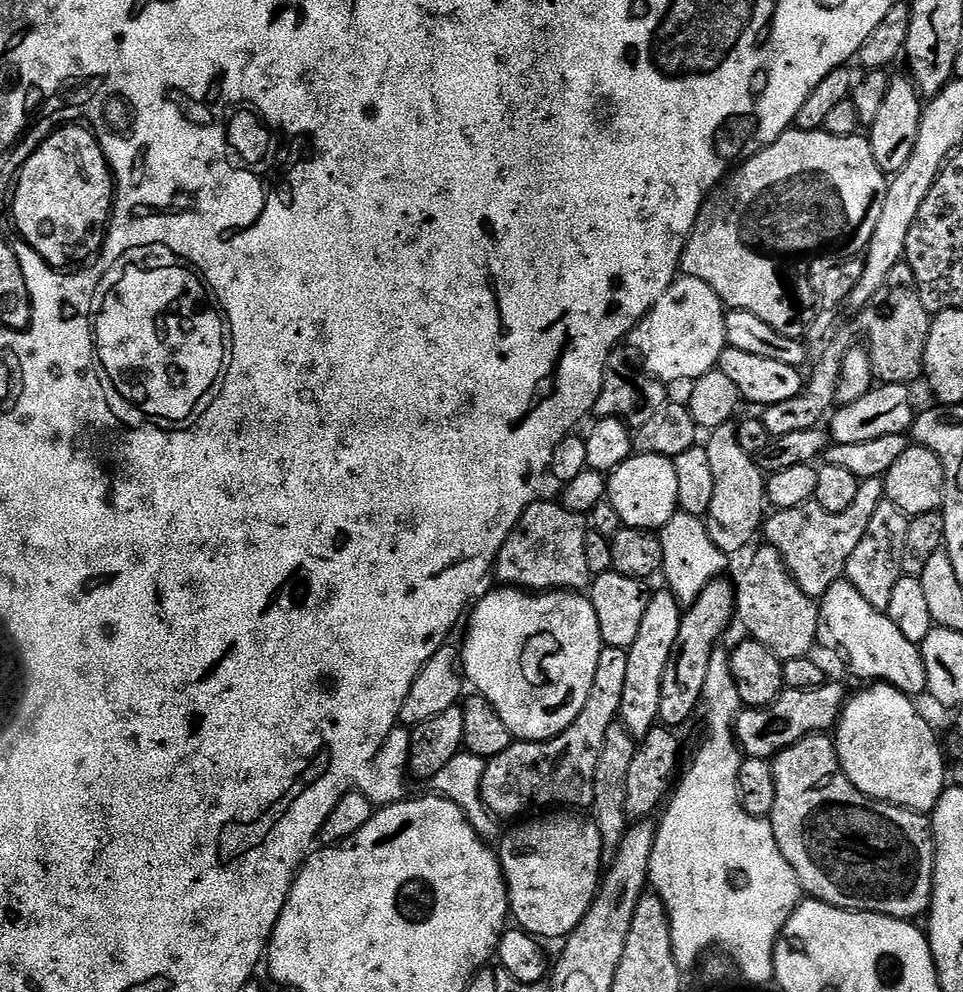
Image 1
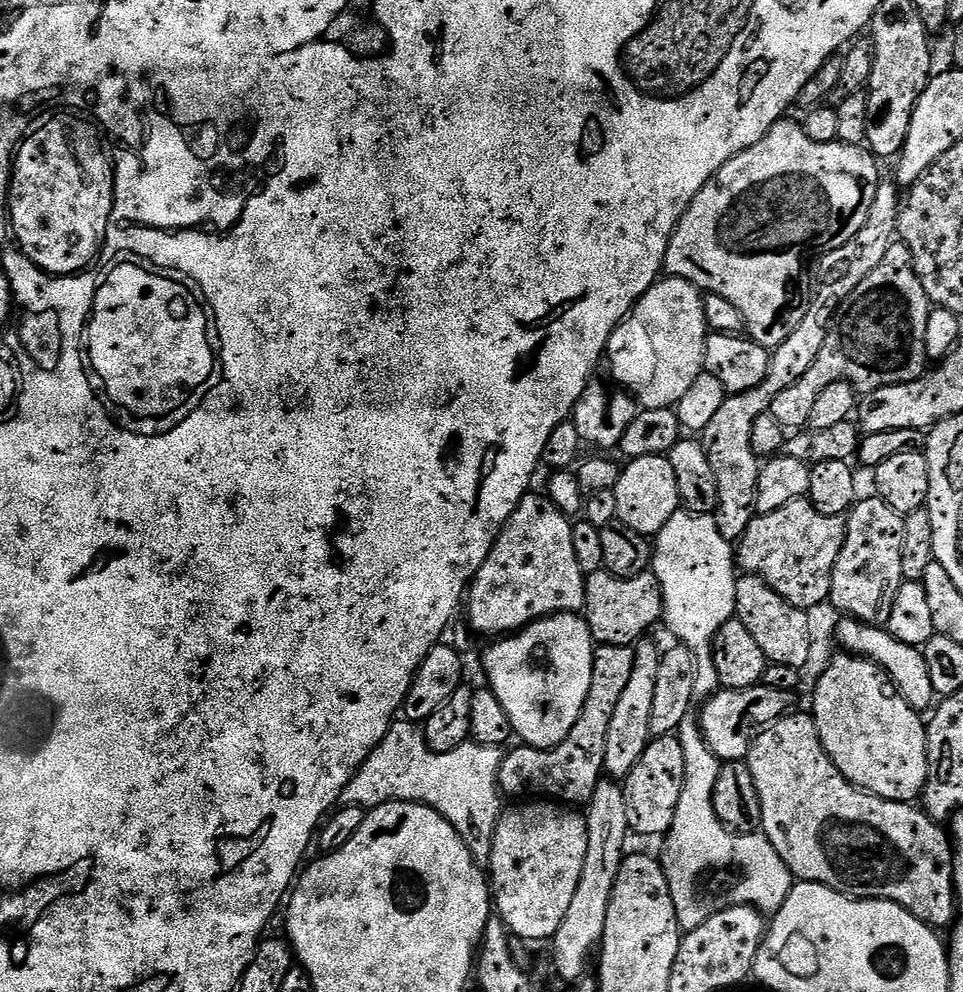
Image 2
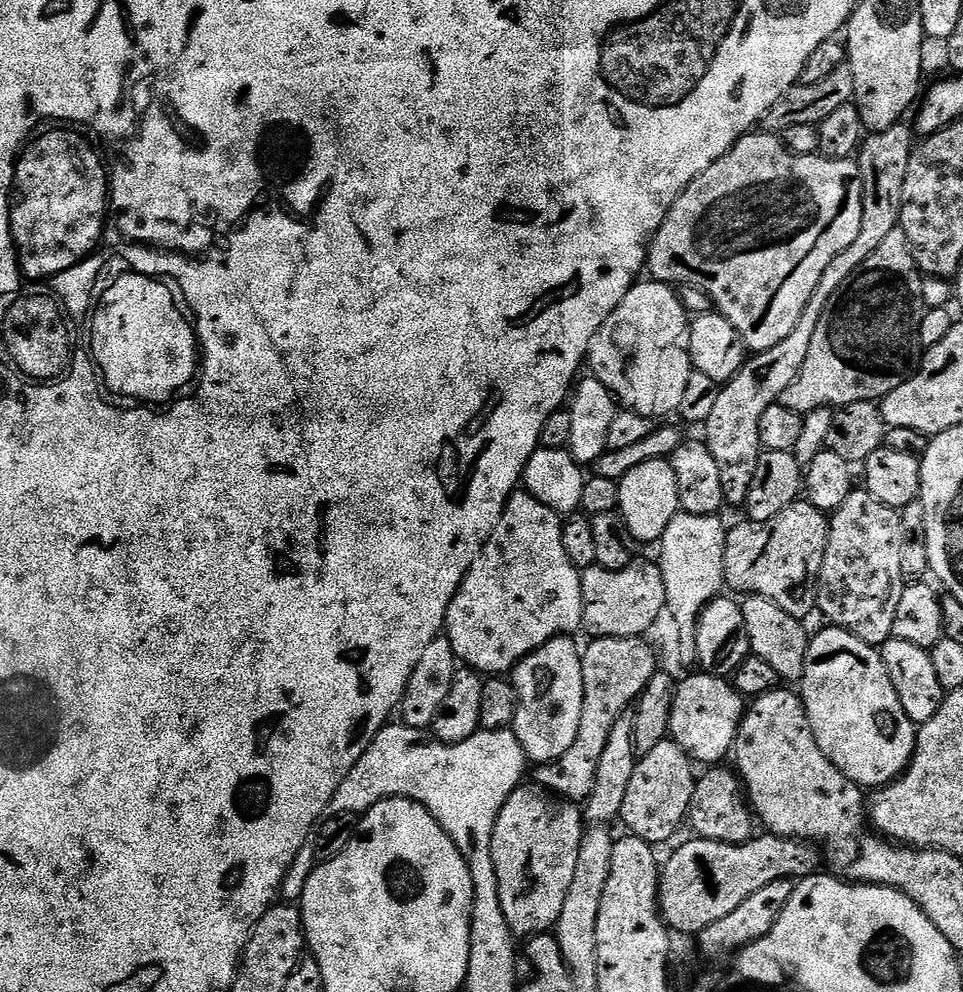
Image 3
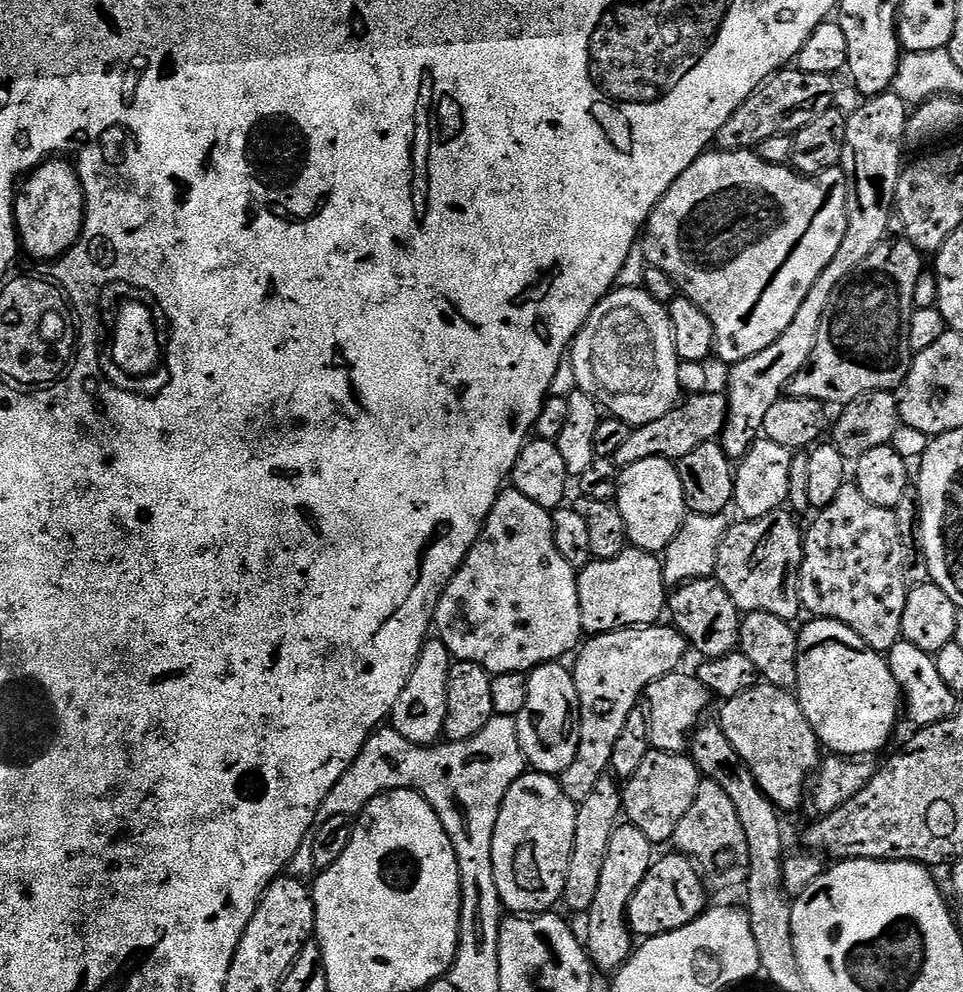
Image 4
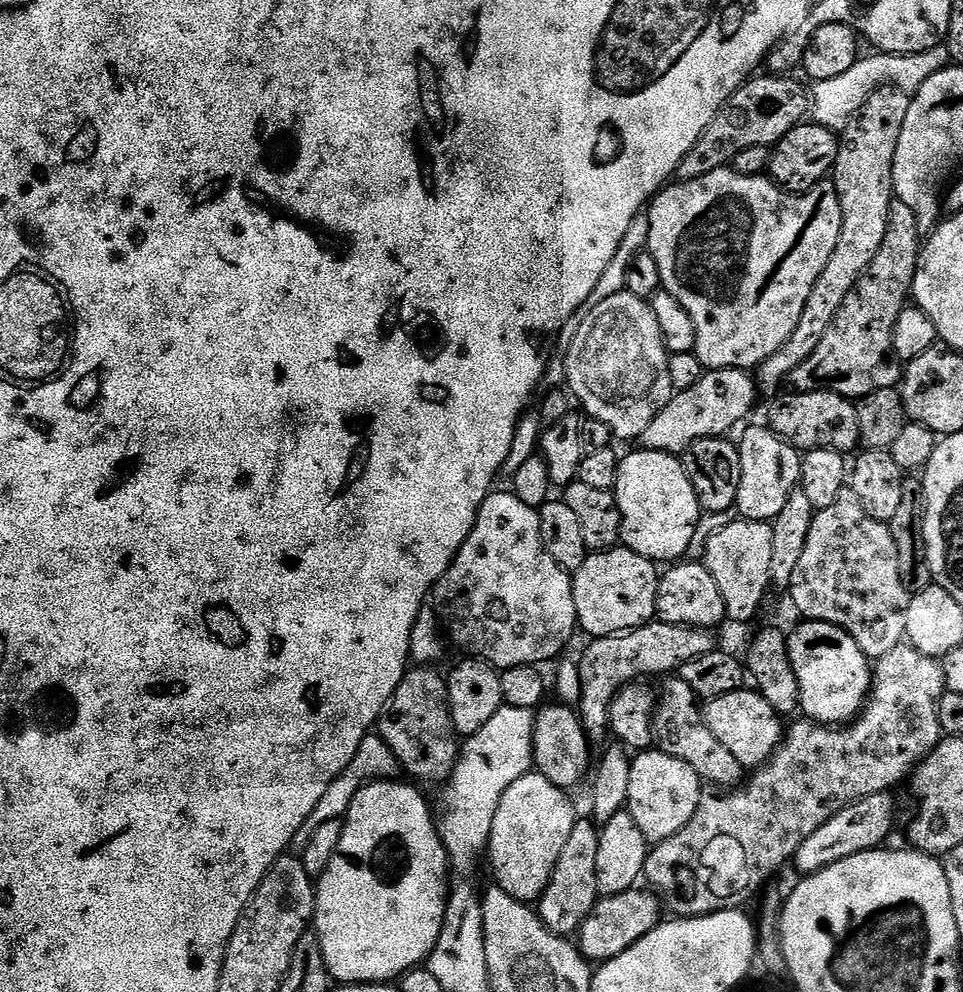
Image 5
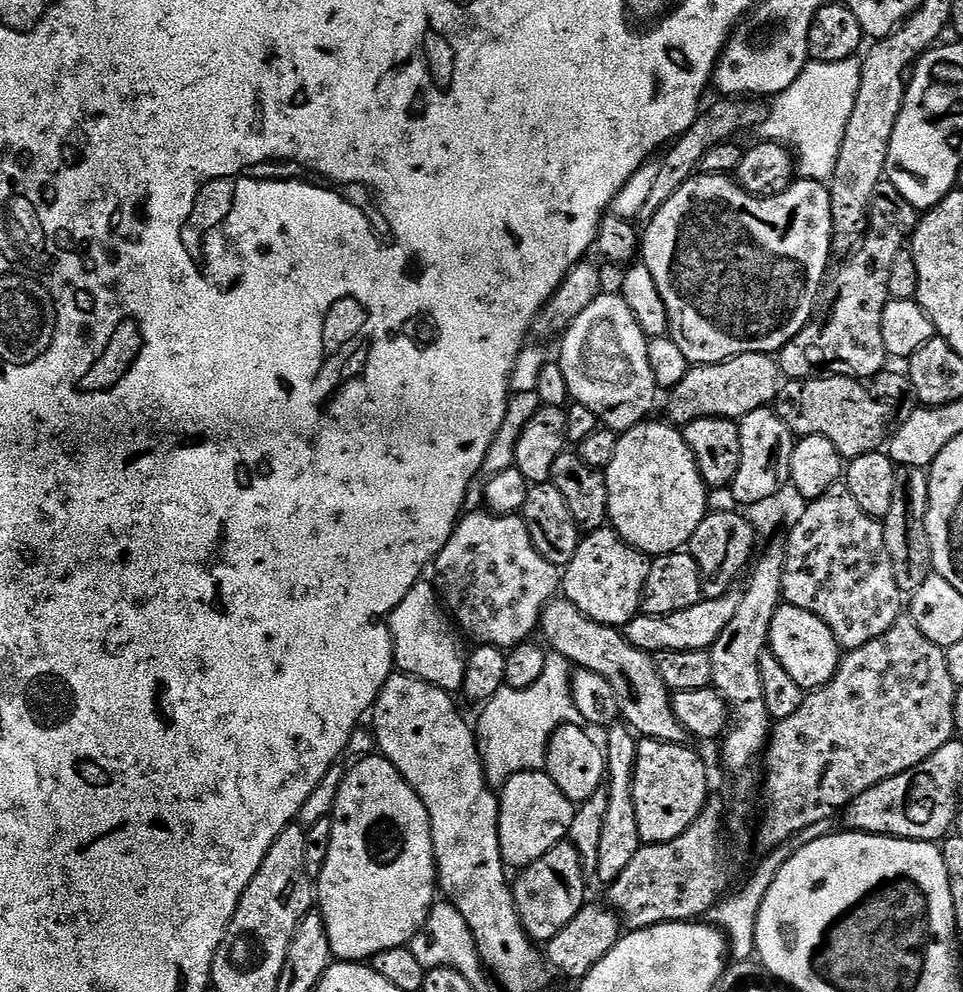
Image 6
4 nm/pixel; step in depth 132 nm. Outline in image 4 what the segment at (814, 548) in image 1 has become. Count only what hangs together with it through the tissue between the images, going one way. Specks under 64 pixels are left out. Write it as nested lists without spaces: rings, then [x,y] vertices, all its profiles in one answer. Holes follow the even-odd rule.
[[[779,508],[757,520],[741,519],[740,524],[733,523],[722,538],[714,579],[724,587],[726,594],[730,594],[730,598],[734,598],[734,606],[738,606],[741,613],[765,612],[789,622],[801,615],[800,567],[804,557],[804,538],[795,518],[791,511]]]

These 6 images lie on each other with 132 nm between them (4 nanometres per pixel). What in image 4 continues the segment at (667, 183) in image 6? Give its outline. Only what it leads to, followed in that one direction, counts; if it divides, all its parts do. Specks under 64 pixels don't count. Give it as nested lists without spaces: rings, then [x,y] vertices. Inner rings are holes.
[[[795,66],[785,67],[776,72],[722,126],[715,143],[726,152],[743,152],[755,150],[766,138],[774,138],[774,134],[794,134],[802,130],[802,126],[810,126],[818,114],[826,114],[837,103],[836,83],[833,77],[826,74],[806,74]]]

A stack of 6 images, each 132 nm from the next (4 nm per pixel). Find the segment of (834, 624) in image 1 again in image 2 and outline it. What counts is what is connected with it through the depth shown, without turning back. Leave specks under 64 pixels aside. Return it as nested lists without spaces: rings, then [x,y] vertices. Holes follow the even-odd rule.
[[[840,618],[836,624],[836,640],[841,644],[845,653],[862,656],[873,660],[886,675],[892,679],[896,689],[911,708],[917,710],[931,709],[937,699],[934,682],[930,682],[930,670],[926,670],[926,658],[921,649],[906,646],[906,642],[898,642],[888,633],[887,627],[874,624],[863,624],[861,620]]]

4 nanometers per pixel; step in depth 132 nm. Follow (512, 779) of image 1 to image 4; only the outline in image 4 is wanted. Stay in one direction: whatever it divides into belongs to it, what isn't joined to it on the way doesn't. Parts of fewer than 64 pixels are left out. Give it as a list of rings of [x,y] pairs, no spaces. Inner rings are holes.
[[[657,622],[647,626],[641,626],[638,628],[619,628],[613,632],[601,632],[593,635],[591,638],[583,641],[582,647],[575,653],[574,659],[576,659],[576,665],[571,665],[570,671],[574,682],[576,683],[576,689],[578,690],[578,702],[580,703],[580,741],[578,742],[578,750],[574,754],[574,762],[570,762],[570,766],[566,766],[566,770],[560,773],[558,779],[562,790],[570,797],[570,799],[579,806],[580,803],[593,792],[594,786],[598,786],[598,782],[609,771],[612,755],[614,754],[614,742],[618,742],[618,734],[622,734],[622,726],[626,726],[626,718],[630,718],[630,714],[638,707],[638,701],[643,697],[644,690],[650,686],[650,682],[654,682],[658,678],[662,678],[666,674],[677,671],[681,667],[680,664],[684,660],[684,655],[690,652],[690,645],[686,637],[682,635],[675,628],[675,626],[667,626],[663,628],[663,623]]]

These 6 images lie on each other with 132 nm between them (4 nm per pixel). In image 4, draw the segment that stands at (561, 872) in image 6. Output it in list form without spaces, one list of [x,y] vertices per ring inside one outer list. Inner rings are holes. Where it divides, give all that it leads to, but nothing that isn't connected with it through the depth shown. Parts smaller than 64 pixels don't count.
[[[605,774],[593,792],[579,804],[576,817],[578,826],[574,826],[574,850],[570,854],[570,870],[566,870],[562,904],[572,912],[584,914],[594,902],[594,894],[598,894],[598,881],[602,879],[602,862],[606,862],[610,834],[614,834],[622,820],[621,785],[611,775]]]

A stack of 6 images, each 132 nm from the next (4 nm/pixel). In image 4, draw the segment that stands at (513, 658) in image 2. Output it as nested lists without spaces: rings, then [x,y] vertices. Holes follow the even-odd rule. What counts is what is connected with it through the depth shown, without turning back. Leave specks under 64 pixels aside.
[[[560,662],[539,664],[527,673],[526,706],[515,716],[516,733],[525,761],[535,771],[559,777],[574,762],[580,741],[580,703],[571,671]]]

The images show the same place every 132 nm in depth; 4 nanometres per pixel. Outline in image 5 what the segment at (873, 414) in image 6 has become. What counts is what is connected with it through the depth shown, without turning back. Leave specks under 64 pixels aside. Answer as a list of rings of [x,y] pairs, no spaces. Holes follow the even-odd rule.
[[[823,386],[812,392],[788,390],[785,396],[776,394],[768,404],[767,427],[787,440],[797,450],[833,448],[835,452],[848,454],[852,447],[860,444],[860,426],[856,404],[847,396],[833,392]]]

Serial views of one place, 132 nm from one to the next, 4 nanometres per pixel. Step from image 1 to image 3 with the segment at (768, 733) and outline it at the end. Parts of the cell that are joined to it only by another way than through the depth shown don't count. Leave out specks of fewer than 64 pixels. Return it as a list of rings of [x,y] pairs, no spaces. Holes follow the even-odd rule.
[[[707,674],[692,675],[685,675],[685,680],[675,685],[668,736],[697,765],[716,766],[729,759],[732,741],[746,711],[746,700],[727,679]]]

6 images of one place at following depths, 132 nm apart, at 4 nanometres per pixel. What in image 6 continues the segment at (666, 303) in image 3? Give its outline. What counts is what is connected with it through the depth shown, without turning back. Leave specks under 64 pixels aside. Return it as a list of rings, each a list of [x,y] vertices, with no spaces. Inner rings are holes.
[[[619,294],[596,297],[563,333],[558,363],[565,375],[568,395],[586,406],[603,427],[619,434],[645,419],[639,406],[658,392],[654,370],[648,357],[649,337],[630,314],[630,306]]]

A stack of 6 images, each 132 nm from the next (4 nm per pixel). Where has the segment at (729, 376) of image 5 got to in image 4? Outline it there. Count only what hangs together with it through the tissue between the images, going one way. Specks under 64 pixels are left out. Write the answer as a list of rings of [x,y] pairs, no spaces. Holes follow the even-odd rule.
[[[715,390],[689,395],[681,399],[675,408],[662,414],[662,418],[654,418],[654,422],[644,424],[641,428],[632,428],[626,442],[622,442],[622,447],[614,453],[611,460],[621,470],[634,466],[634,462],[642,462],[645,458],[666,458],[679,462],[686,458],[686,454],[690,454],[690,450],[702,446],[702,442],[716,440],[727,417],[727,395],[720,393],[719,396]]]

